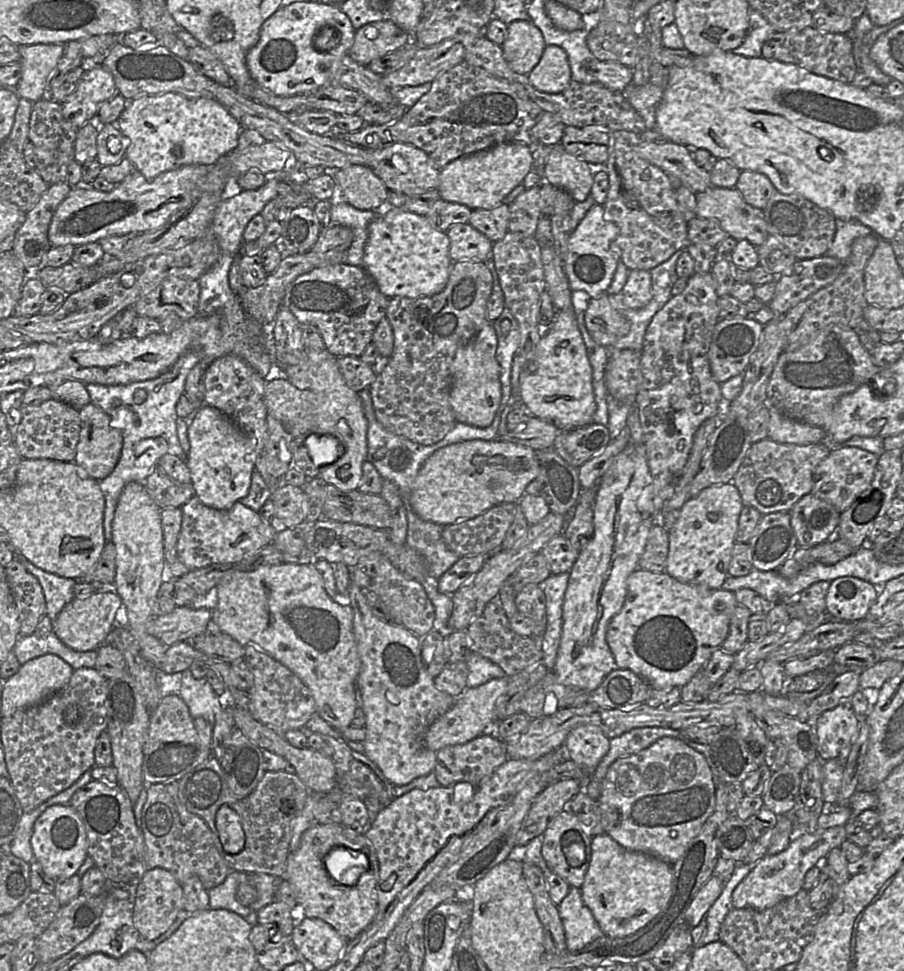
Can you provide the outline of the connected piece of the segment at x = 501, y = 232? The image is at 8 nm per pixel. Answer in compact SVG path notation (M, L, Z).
M501 203L492 209L474 209L469 224L484 234L493 243L504 238L509 231L509 204Z

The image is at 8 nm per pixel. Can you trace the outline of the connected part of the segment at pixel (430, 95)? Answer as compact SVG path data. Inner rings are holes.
M465 61L449 68L448 70L441 73L438 77L436 77L431 82L430 90L424 94L411 108L407 109L404 115L399 118L395 122L389 122L386 124L368 124L364 125L360 130L355 132L348 132L348 131L333 131L330 134L336 137L339 140L342 140L348 144L356 145L362 147L364 149L382 149L384 147L390 146L394 143L405 143L415 146L421 150L423 150L429 158L433 161L434 165L441 169L445 167L451 161L458 159L462 156L470 155L476 152L480 152L491 148L495 145L506 143L506 142L521 142L526 145L530 145L535 141L534 137L534 126L538 122L540 118L540 114L544 112L535 102L532 100L523 100L517 94L517 92L511 87L510 84L507 82L493 76L492 74L488 73L486 70L480 67L472 66Z

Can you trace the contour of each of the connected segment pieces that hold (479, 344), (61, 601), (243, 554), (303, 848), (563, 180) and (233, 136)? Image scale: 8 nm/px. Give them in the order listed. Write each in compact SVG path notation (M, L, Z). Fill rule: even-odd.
M489 322L456 351L450 367L449 402L457 422L479 428L486 428L493 422L502 398L500 366L496 359L497 343L497 334L492 322Z
M16 553L15 559L39 581L46 602L46 614L53 622L62 608L75 598L74 586L77 581L46 572L29 562L20 553Z
M194 495L180 508L182 523L176 546L177 558L190 571L212 564L238 563L252 557L273 542L280 528L264 520L257 511L240 501L229 510L218 510L204 505Z
M330 823L315 824L302 834L298 848L288 854L285 878L282 879L291 884L297 904L303 908L305 917L323 920L349 941L369 926L376 915L379 874L380 864L374 846L365 833L356 832L342 823ZM339 846L364 855L363 862L349 878L349 883L337 883L325 866L326 855Z
M561 143L555 145L546 159L544 177L568 192L575 202L582 202L591 194L595 164L588 164L568 153Z
M176 92L127 101L117 127L130 140L125 156L148 180L190 164L211 165L238 145L240 123L217 101Z

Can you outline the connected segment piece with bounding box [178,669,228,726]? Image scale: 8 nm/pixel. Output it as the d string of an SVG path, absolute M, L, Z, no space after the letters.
M189 669L182 672L181 688L178 694L189 708L191 716L195 719L202 717L212 726L219 714L228 703L218 696L207 679L196 679Z

